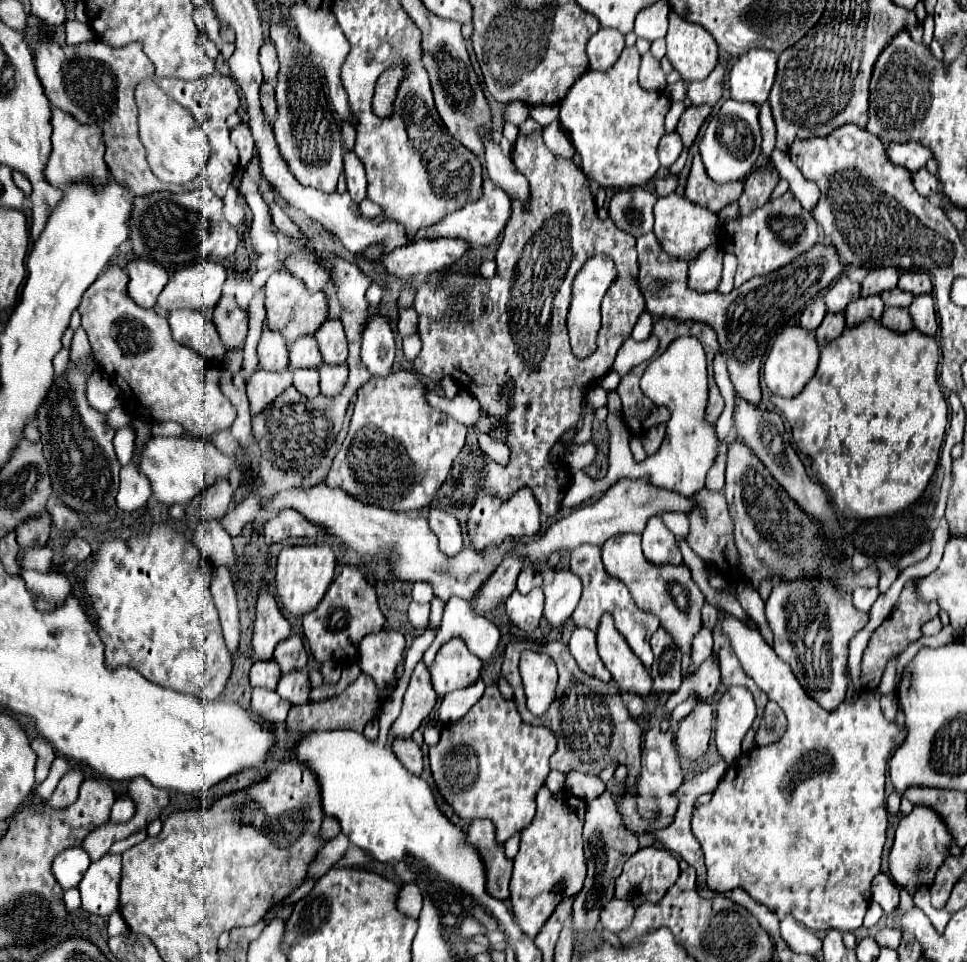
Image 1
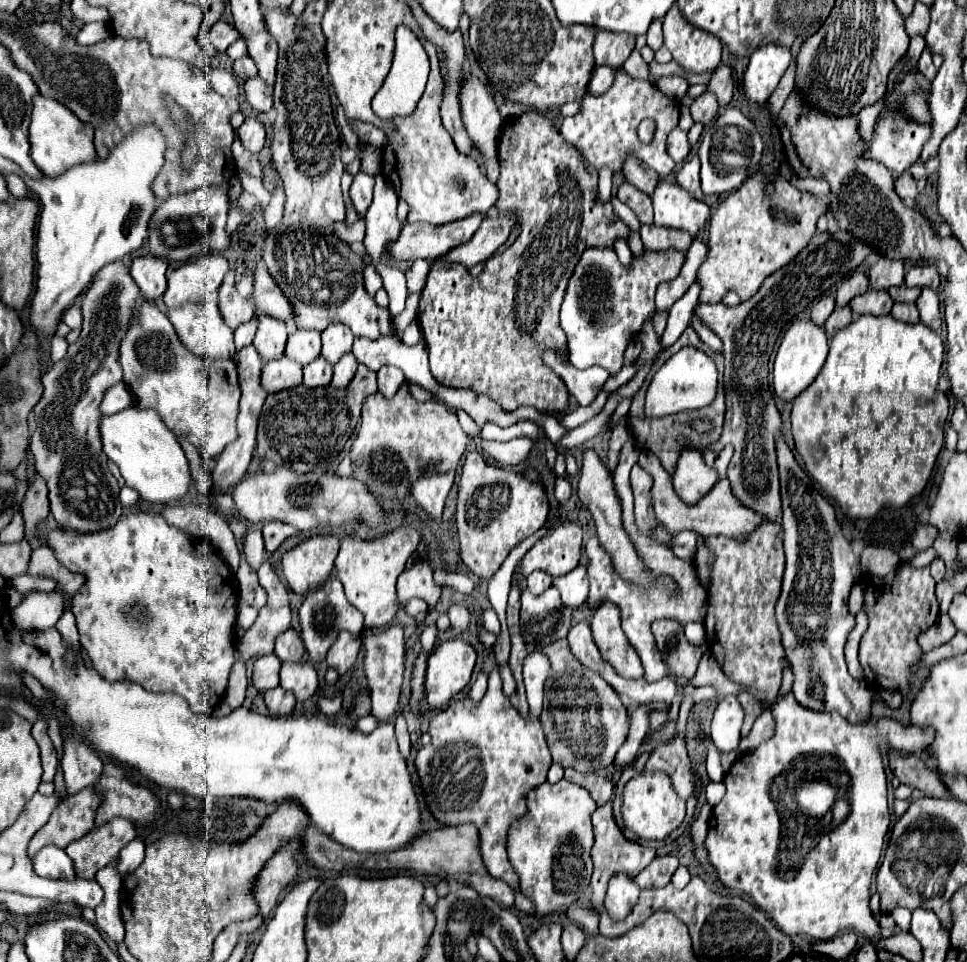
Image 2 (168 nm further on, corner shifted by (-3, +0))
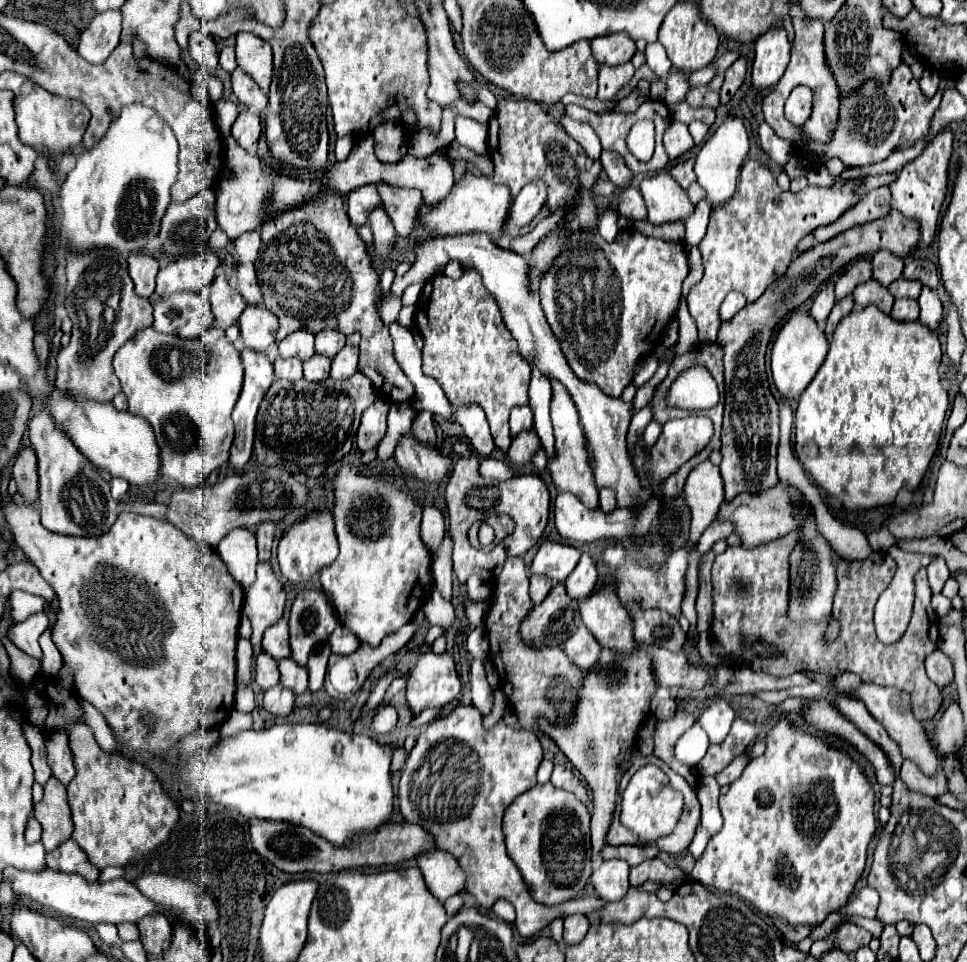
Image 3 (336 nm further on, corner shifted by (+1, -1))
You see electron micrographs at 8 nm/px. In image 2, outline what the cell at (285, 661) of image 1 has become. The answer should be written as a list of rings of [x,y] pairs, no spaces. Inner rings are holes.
[[[288,629],[286,633],[276,637],[276,649],[274,649],[274,653],[284,663],[300,663],[304,653],[306,653],[306,649],[304,649],[304,643],[302,643],[300,635],[294,629]]]

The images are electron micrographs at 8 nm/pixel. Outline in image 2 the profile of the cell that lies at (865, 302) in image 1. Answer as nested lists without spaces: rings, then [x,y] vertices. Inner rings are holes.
[[[866,291],[850,301],[850,307],[856,315],[888,315],[892,309],[892,299],[886,291]]]

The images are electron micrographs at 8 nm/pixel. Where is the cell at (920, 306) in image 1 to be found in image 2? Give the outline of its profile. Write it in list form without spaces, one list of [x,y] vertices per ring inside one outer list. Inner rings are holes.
[[[922,289],[922,295],[916,299],[916,307],[920,311],[920,323],[928,325],[936,333],[940,333],[942,315],[940,315],[940,297],[934,289]]]

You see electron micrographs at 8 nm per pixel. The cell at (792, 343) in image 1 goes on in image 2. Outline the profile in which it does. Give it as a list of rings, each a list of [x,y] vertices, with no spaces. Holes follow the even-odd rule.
[[[796,321],[786,331],[780,349],[774,359],[774,393],[784,401],[792,401],[802,393],[820,373],[828,355],[828,339],[822,327],[812,325],[812,321]]]

